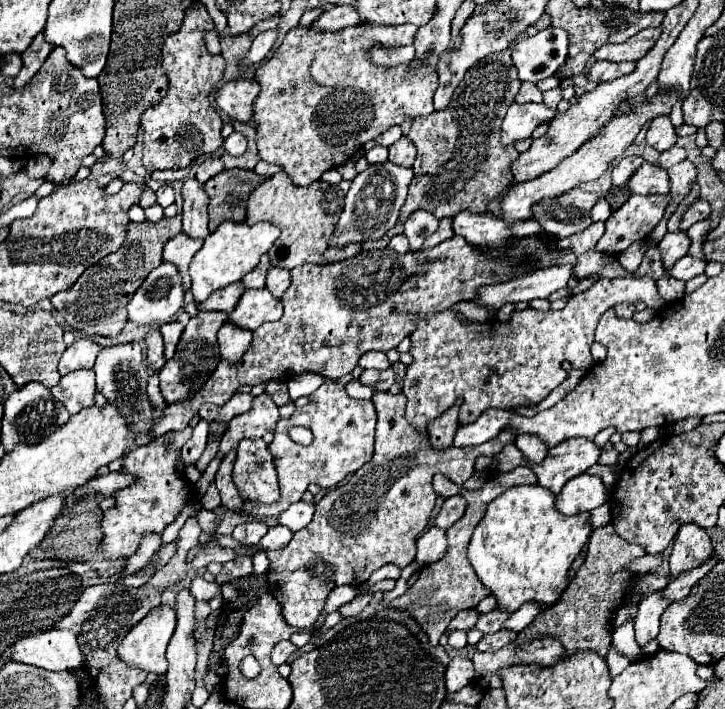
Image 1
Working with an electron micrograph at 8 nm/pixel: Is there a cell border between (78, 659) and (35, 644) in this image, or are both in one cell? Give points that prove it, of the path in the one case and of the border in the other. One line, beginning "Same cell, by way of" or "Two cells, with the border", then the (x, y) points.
Same cell, by way of (57, 654)

